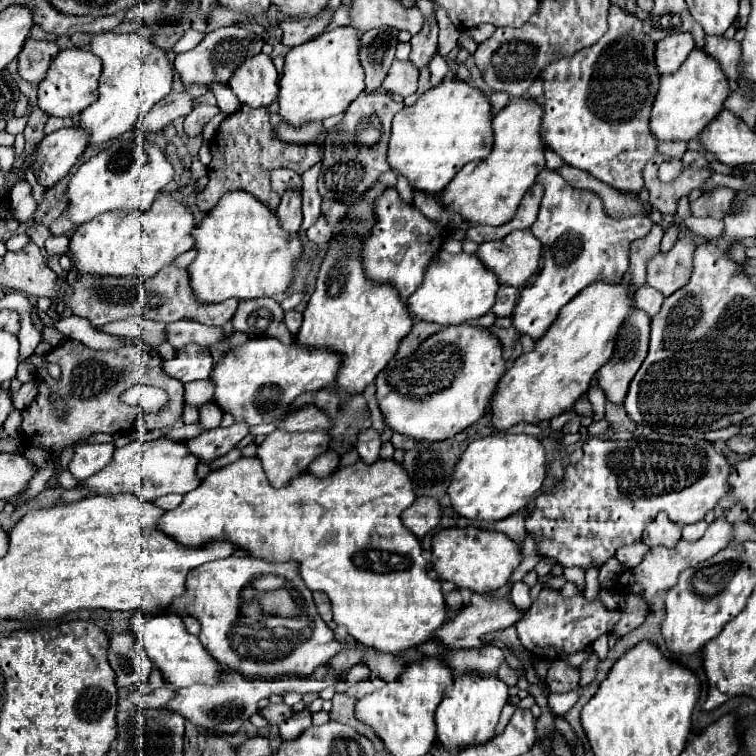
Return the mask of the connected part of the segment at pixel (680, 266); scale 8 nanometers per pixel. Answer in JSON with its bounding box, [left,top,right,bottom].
[647,237,697,297]

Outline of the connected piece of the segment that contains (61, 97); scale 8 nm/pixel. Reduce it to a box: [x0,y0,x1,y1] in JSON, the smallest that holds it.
[37,47,103,117]

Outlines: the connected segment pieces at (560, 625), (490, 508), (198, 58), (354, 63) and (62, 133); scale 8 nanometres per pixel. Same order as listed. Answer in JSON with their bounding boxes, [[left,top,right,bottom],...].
[[515,587,621,659],[447,435,547,519],[175,25,263,85],[279,27,365,125],[31,125,89,189]]

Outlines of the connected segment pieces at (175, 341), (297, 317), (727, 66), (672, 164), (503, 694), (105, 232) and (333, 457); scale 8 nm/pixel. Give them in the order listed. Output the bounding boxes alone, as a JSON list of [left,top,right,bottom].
[[167,321,225,349],[285,311,303,335],[705,35,741,81],[659,159,683,181],[437,671,509,751],[69,191,193,279],[309,451,339,477]]

